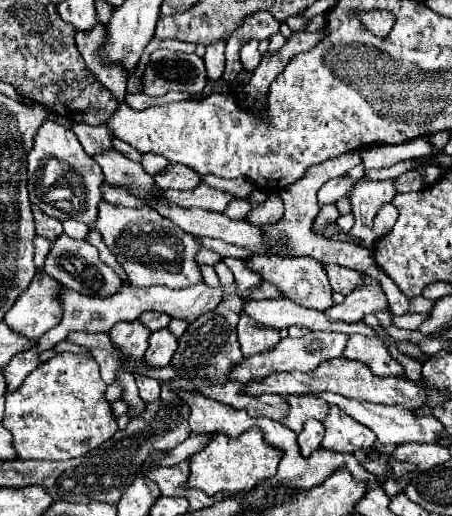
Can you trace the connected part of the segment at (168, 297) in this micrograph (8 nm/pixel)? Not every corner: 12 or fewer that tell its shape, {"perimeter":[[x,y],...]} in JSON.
{"perimeter":[[206,283],[124,285],[106,299],[62,291],[64,317],[36,345],[72,331],[110,331],[144,311],[192,323],[224,301]]}

